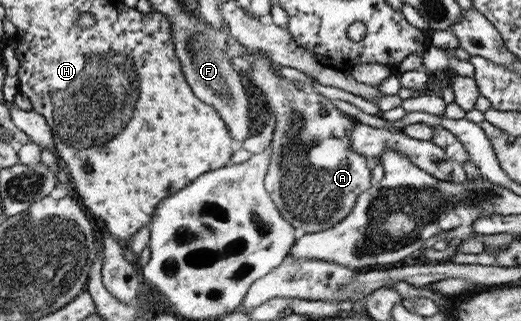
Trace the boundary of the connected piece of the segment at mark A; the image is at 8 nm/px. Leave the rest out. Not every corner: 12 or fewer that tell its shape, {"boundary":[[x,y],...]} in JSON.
{"boundary":[[243,56],[275,116],[263,179],[281,217],[313,233],[369,189],[354,120]]}

